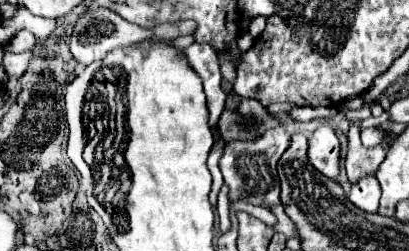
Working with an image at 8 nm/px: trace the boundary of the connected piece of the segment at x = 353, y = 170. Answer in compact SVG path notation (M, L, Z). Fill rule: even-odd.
M365 103L359 110L349 110L345 109L345 107L339 110L344 110L342 113L348 119L353 119L353 125L351 125L351 129L347 133L347 137L349 137L349 153L347 153L347 159L345 159L345 169L347 169L349 181L355 183L359 177L377 171L386 157L388 144L381 144L373 147L373 149L367 149L367 147L361 145L359 123L361 123L361 119L366 119L371 115L369 113L369 103Z

